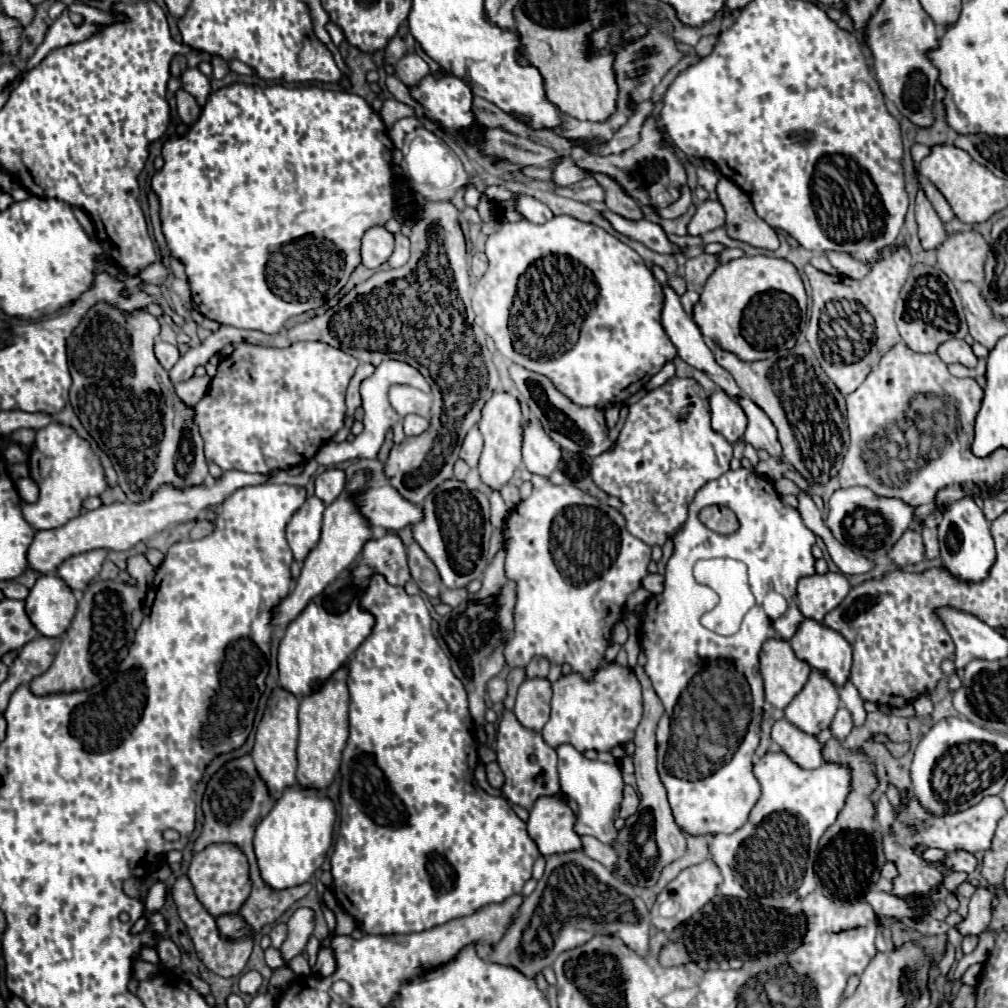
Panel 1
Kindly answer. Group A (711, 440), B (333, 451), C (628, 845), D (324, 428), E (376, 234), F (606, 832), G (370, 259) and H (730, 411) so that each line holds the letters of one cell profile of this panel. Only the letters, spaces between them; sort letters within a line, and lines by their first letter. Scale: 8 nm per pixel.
A
B
C
D
E G
F
H

